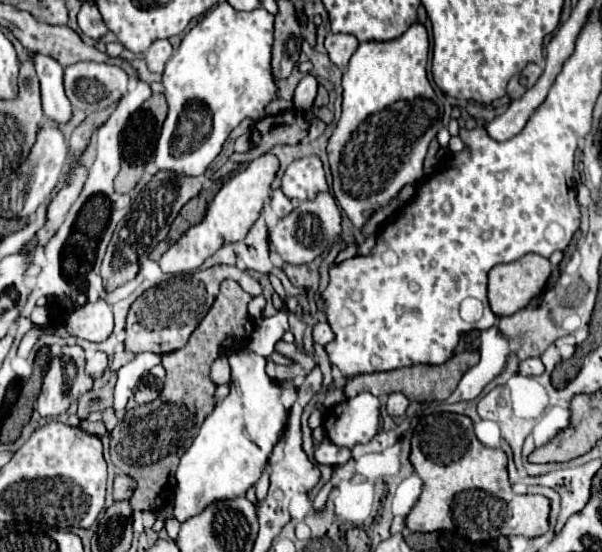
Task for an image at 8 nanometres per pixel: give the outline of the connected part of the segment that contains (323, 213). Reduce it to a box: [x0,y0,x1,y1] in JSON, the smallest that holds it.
[268,192,340,264]

